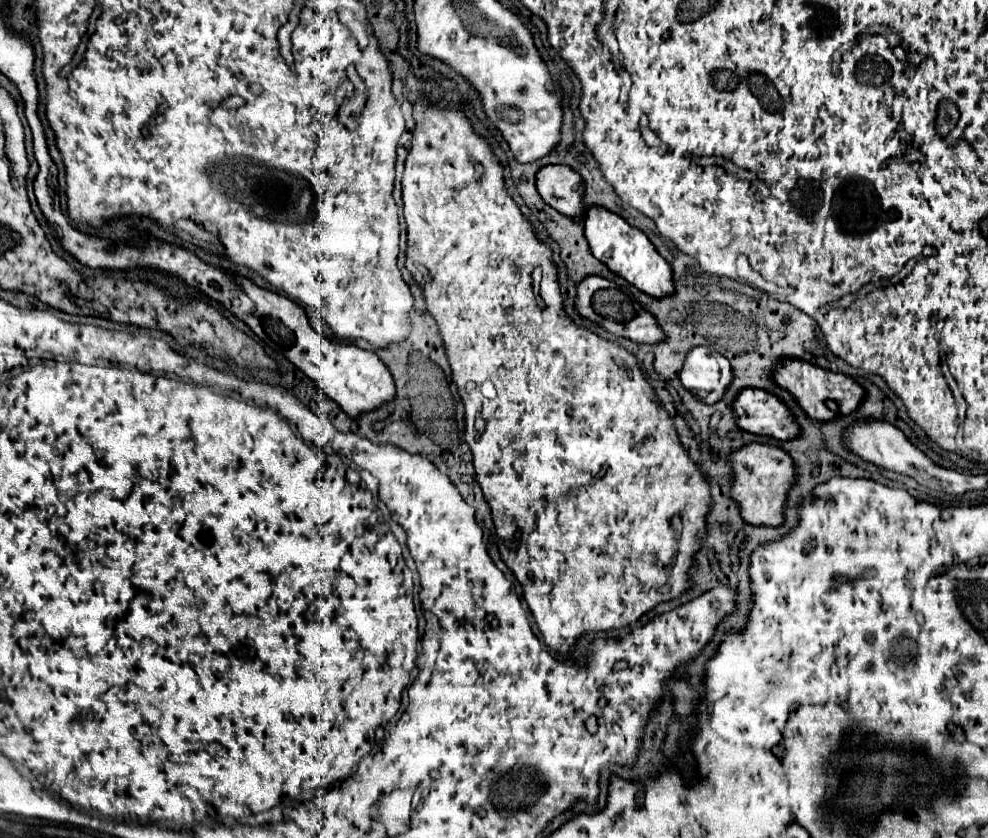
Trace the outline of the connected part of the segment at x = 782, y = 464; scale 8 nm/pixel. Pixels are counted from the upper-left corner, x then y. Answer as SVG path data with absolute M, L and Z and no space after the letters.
M747 444L735 454L731 454L729 460L735 472L731 496L737 500L743 520L753 526L781 526L785 522L787 492L797 482L793 458L777 446Z

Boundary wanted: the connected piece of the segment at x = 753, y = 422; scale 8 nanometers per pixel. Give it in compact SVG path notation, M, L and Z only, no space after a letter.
M743 390L733 408L737 412L739 426L747 432L771 436L781 442L793 440L801 432L795 414L775 394L765 390Z

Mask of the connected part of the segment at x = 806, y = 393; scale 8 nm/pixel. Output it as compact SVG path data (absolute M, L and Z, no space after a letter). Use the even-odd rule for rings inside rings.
M785 360L775 372L775 380L777 380L777 384L781 384L781 388L789 390L797 398L799 406L817 422L829 422L837 416L847 416L847 414L859 410L859 406L865 398L865 390L851 376L845 376L841 372L831 372L831 370L819 368L809 362L801 362L801 360ZM827 400L835 402L837 408L831 410L827 406Z

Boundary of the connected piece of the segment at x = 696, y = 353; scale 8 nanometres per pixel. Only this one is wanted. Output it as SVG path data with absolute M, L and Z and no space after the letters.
M693 348L685 358L681 382L705 404L715 404L731 386L733 368L729 360L713 348Z

